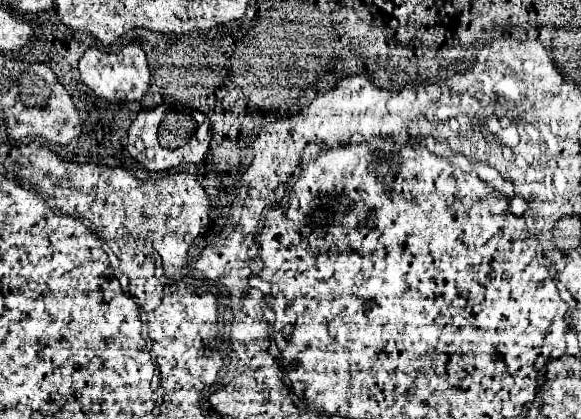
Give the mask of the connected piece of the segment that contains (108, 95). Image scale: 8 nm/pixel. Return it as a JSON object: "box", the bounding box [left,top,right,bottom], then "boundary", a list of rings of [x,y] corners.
{"box":[79,43,151,103],"boundary":[[[129,43],[121,47],[117,53],[103,53],[101,49],[91,47],[79,59],[79,73],[81,73],[83,83],[89,85],[97,97],[109,103],[137,101],[147,93],[151,85],[151,71],[147,65],[147,57],[139,43]]]}

